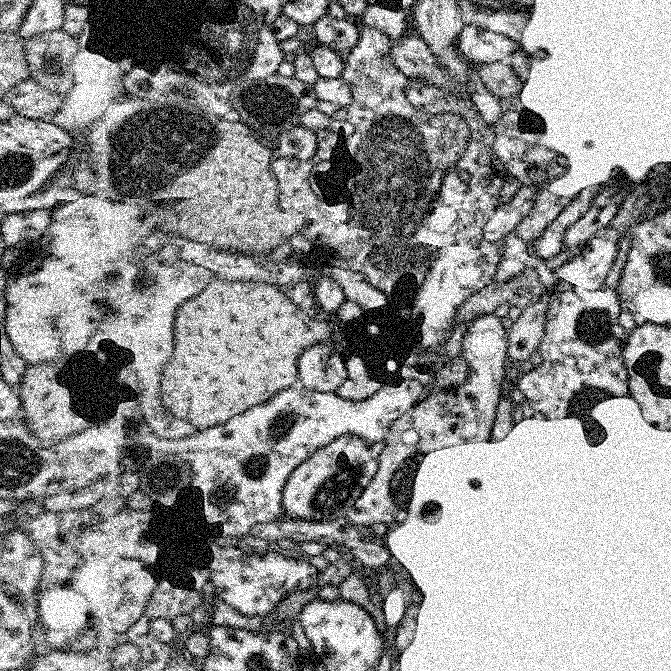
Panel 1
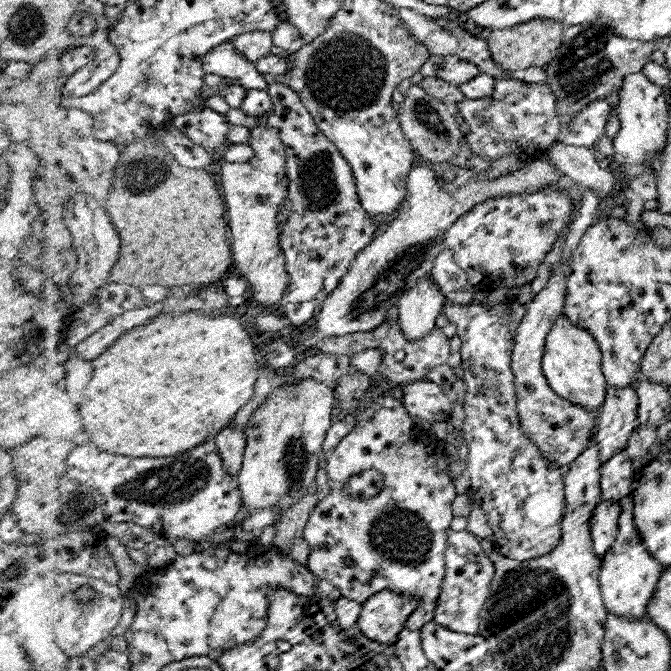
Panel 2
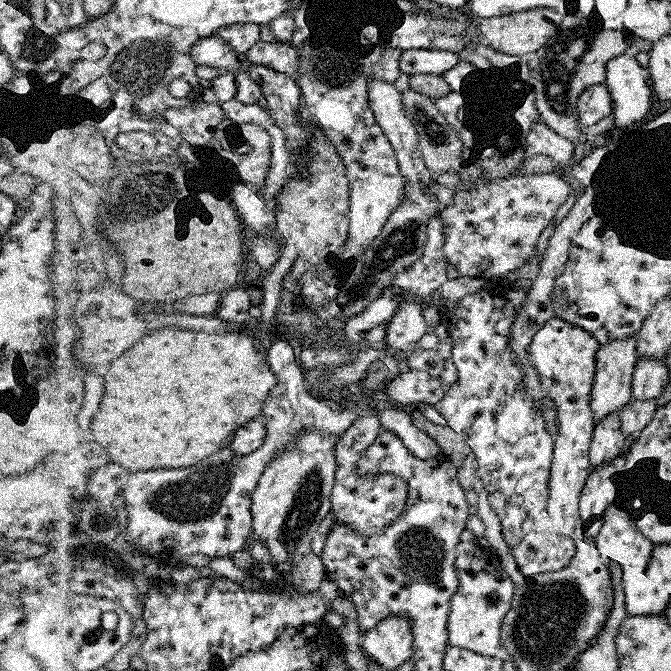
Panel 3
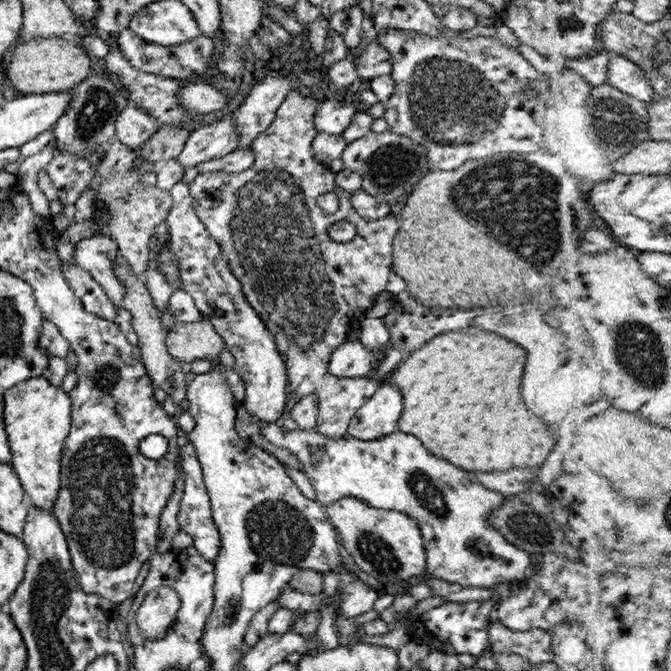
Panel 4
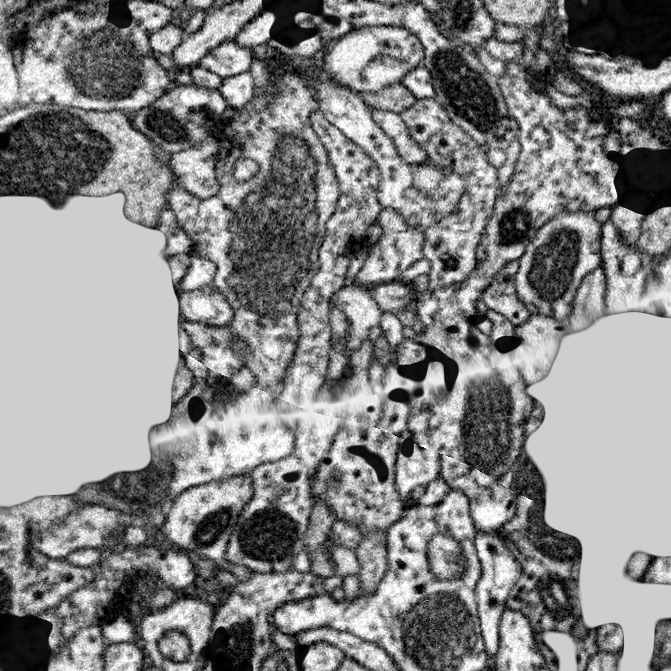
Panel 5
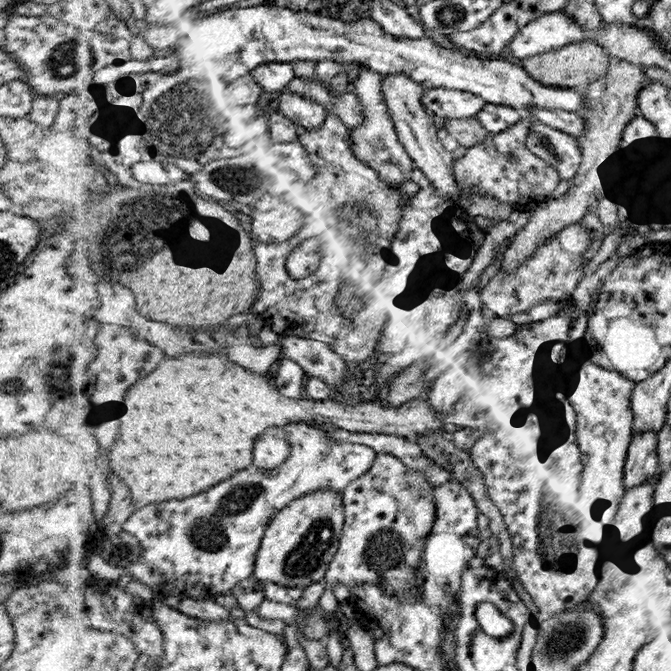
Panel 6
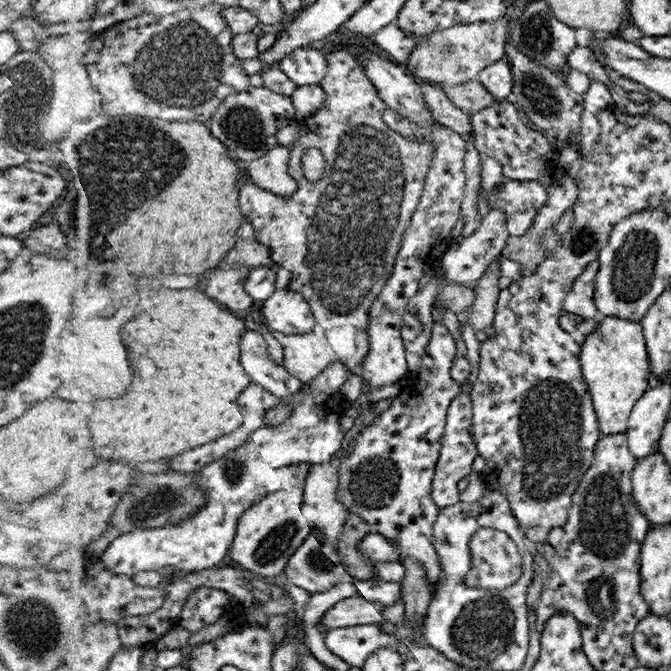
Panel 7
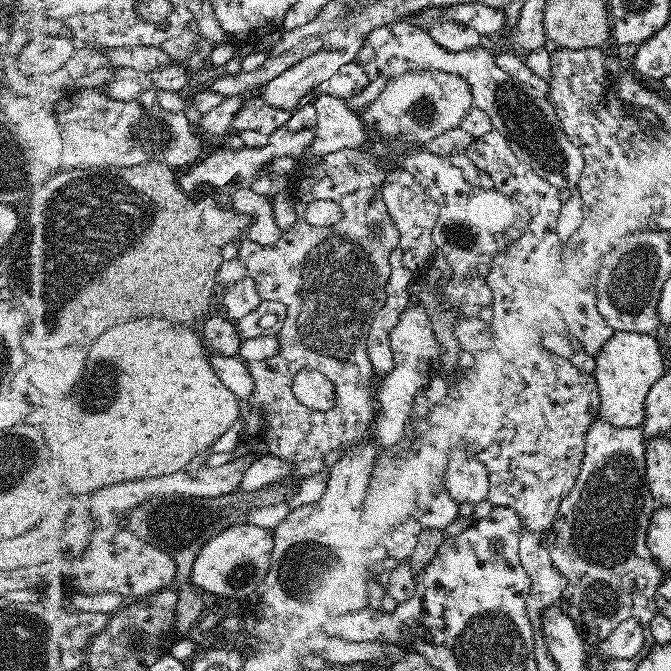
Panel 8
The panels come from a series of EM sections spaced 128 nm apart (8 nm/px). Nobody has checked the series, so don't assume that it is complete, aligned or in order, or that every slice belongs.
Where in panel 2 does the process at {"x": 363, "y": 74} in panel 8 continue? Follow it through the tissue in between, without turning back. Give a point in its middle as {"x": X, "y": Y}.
{"x": 455, "y": 70}

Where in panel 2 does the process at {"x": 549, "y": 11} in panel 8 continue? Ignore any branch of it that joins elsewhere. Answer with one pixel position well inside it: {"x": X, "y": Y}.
{"x": 532, "y": 45}

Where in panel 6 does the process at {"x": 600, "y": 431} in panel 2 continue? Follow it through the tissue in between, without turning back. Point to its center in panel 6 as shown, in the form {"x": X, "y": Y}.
{"x": 650, "y": 399}

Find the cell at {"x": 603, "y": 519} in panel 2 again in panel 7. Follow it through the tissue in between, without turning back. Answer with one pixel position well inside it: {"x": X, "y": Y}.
{"x": 644, "y": 428}

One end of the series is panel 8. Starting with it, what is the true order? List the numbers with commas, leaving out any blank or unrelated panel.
8, 5, 7, 4, 1, 6, 3, 2

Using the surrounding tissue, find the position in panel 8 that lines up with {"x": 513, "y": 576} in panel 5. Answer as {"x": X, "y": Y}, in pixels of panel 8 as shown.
{"x": 561, "y": 587}

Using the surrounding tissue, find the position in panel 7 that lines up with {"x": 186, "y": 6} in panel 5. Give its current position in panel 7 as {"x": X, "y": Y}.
{"x": 263, "y": 14}

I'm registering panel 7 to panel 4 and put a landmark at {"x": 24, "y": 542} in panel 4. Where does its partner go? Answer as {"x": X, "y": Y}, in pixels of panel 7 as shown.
{"x": 627, "y": 478}

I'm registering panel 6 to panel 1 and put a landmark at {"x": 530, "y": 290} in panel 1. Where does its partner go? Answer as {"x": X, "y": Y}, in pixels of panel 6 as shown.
{"x": 473, "y": 341}

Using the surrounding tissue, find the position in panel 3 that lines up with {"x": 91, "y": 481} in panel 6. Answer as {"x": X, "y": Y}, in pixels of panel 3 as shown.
{"x": 77, "y": 457}

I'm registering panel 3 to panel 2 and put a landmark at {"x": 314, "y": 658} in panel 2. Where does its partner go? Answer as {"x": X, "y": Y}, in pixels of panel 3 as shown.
{"x": 327, "y": 670}

